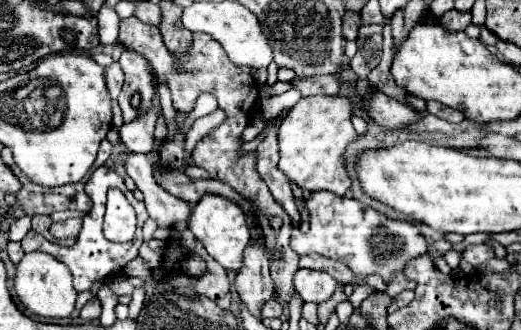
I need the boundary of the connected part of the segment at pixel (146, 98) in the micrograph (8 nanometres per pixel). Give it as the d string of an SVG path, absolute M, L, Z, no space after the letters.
M125 49L119 63L125 73L123 91L119 95L119 107L123 111L123 121L129 123L131 119L139 117L143 111L149 109L157 85L153 69L143 55Z

